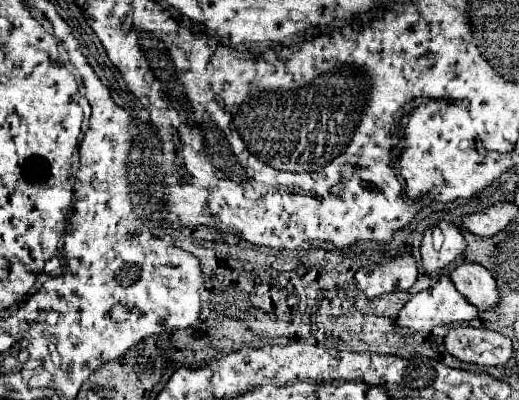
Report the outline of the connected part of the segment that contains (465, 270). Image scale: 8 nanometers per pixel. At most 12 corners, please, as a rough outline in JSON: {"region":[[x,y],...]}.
{"region":[[464,262],[450,280],[464,298],[488,310],[496,282],[482,264]]}

